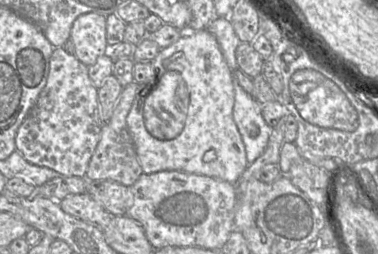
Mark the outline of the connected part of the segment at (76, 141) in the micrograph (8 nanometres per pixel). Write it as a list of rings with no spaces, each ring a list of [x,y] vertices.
[[[54,47],[49,61],[46,85],[17,130],[16,150],[31,164],[50,168],[64,176],[85,177],[104,124],[101,119],[97,91],[98,88],[94,86],[88,76],[88,67],[74,54],[68,54],[62,47]]]

